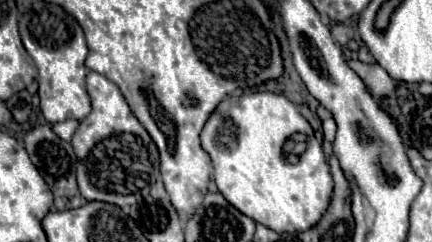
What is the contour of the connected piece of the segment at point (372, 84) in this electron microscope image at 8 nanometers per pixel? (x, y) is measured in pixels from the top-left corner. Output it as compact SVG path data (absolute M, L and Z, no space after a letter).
M348 61L350 67L362 77L362 81L370 87L370 91L374 93L374 97L386 97L390 93L394 93L398 81L394 81L378 63L374 65L366 65L362 61Z

